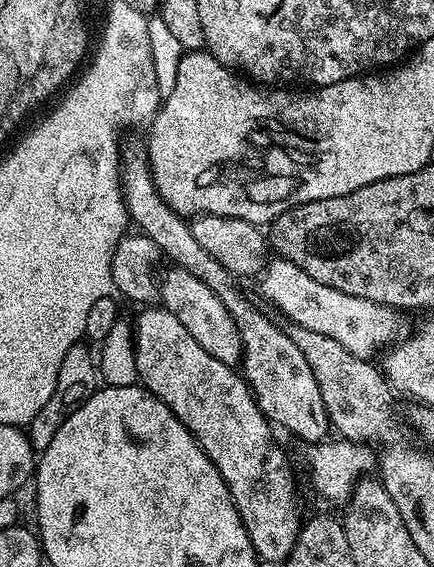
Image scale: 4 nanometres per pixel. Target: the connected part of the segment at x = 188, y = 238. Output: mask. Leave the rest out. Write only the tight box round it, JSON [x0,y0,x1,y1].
[122,152,330,443]

